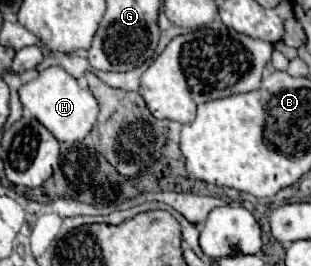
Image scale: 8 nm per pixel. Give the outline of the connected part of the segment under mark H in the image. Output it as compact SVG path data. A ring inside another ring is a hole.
M49 66L45 70L41 70L37 74L37 78L33 78L31 82L27 82L19 88L19 98L21 98L21 104L45 128L49 128L49 132L53 132L53 136L59 142L83 140L91 132L91 128L99 116L99 104L97 104L95 96L89 92L89 88L81 88L79 82L61 66Z

